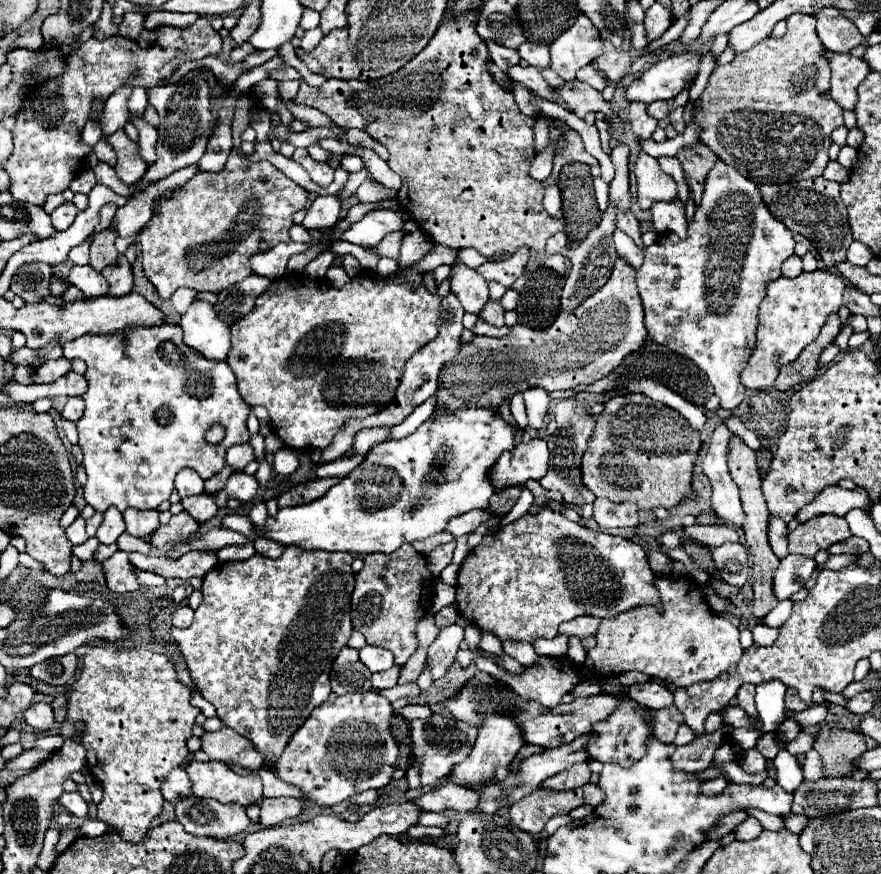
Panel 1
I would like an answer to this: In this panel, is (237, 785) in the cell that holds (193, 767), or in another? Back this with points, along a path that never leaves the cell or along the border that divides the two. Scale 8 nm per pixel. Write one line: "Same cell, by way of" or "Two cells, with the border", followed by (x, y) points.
Same cell, by way of (203, 769)

